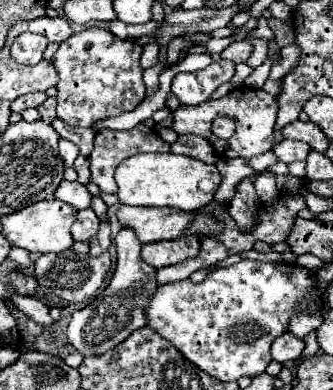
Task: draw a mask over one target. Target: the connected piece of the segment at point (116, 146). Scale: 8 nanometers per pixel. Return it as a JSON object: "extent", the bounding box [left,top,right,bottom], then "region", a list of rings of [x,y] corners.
{"extent":[88,128,170,194],"region":[[[100,128],[96,132],[96,138],[94,138],[94,150],[88,156],[90,172],[92,172],[90,182],[94,182],[102,192],[116,194],[116,182],[114,182],[116,166],[124,158],[134,156],[138,152],[170,152],[170,144],[162,142],[160,136],[152,134],[150,130],[142,130],[142,128],[132,128],[132,130],[108,130],[108,128]]]}

